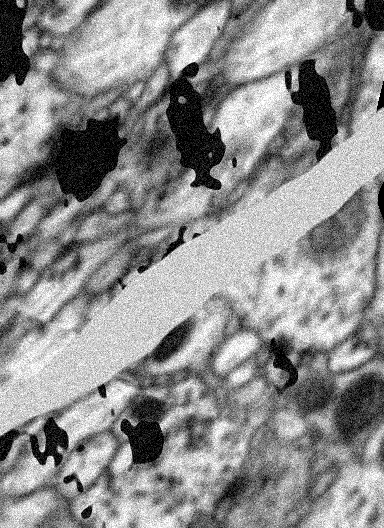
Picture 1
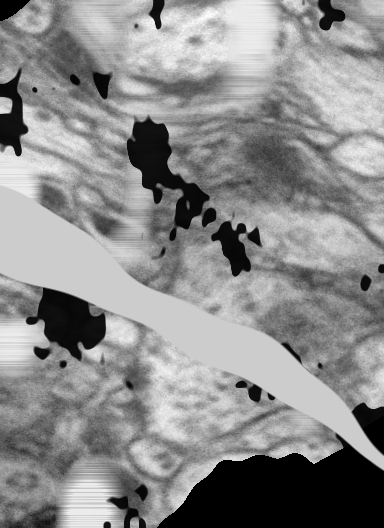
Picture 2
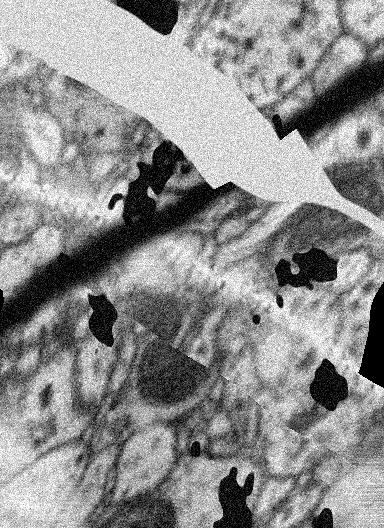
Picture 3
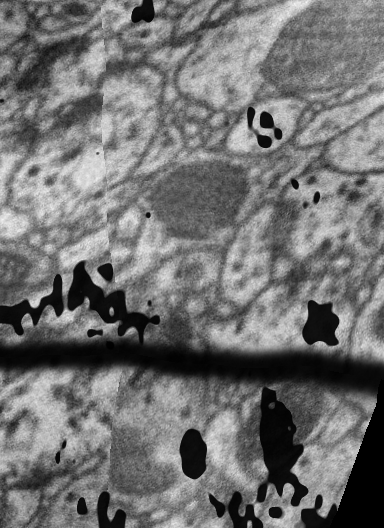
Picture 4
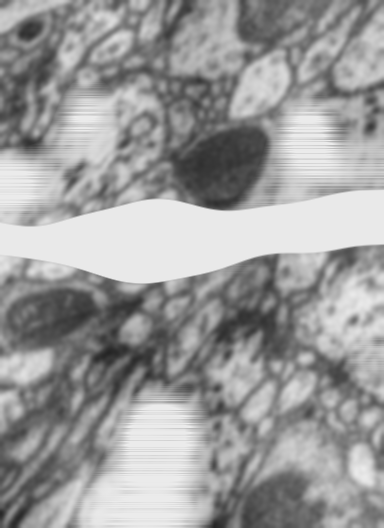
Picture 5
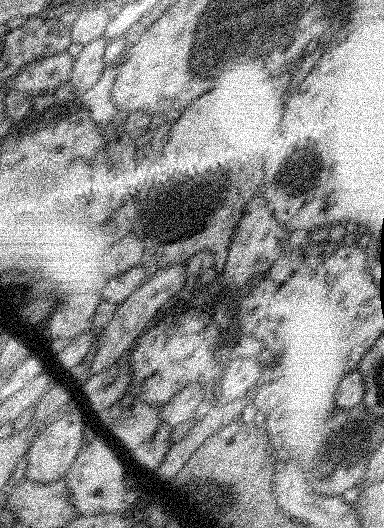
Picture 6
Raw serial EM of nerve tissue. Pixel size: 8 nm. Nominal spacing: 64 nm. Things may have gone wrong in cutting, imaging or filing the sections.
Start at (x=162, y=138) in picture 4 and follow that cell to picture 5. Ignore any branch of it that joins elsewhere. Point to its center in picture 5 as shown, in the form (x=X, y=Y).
(x=183, y=119)

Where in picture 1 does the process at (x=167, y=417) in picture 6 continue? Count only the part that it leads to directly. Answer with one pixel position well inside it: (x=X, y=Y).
(x=243, y=345)

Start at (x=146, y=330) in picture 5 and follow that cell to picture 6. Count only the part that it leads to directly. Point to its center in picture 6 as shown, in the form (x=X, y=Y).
(x=72, y=318)

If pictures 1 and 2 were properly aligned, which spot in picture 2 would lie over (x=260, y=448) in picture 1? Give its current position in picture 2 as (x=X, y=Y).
(x=27, y=371)

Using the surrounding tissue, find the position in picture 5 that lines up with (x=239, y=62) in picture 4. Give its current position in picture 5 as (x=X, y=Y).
(x=213, y=40)

